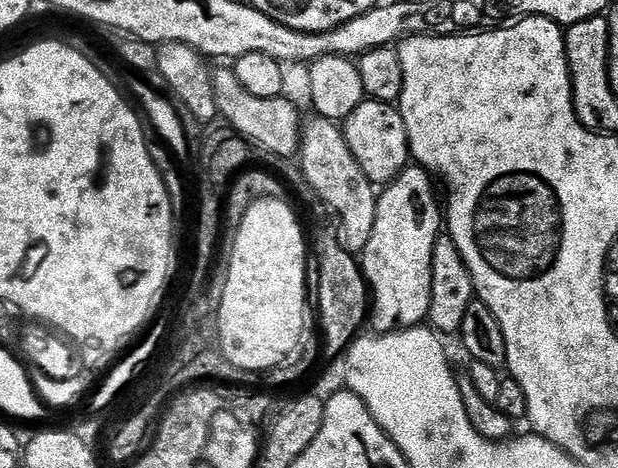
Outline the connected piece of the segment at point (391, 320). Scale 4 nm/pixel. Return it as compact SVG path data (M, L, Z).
M408 164L378 195L373 236L365 244L361 265L373 299L369 322L380 334L426 323L431 313L433 248L445 222L431 181L432 175L422 166Z

